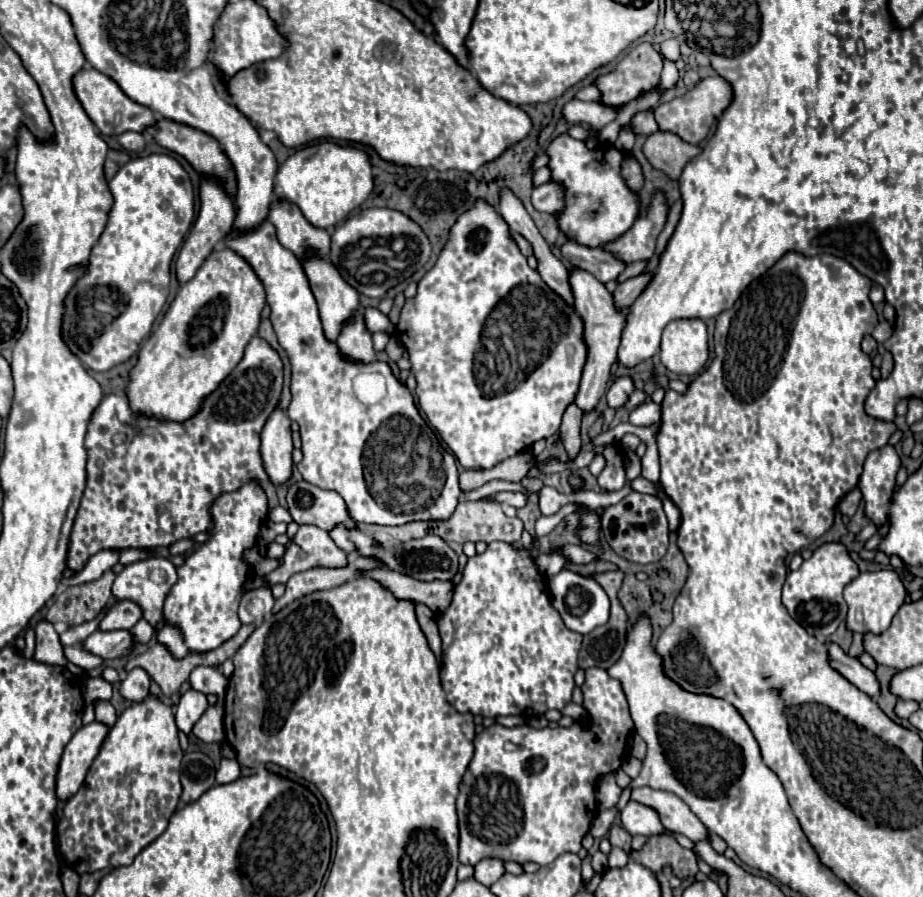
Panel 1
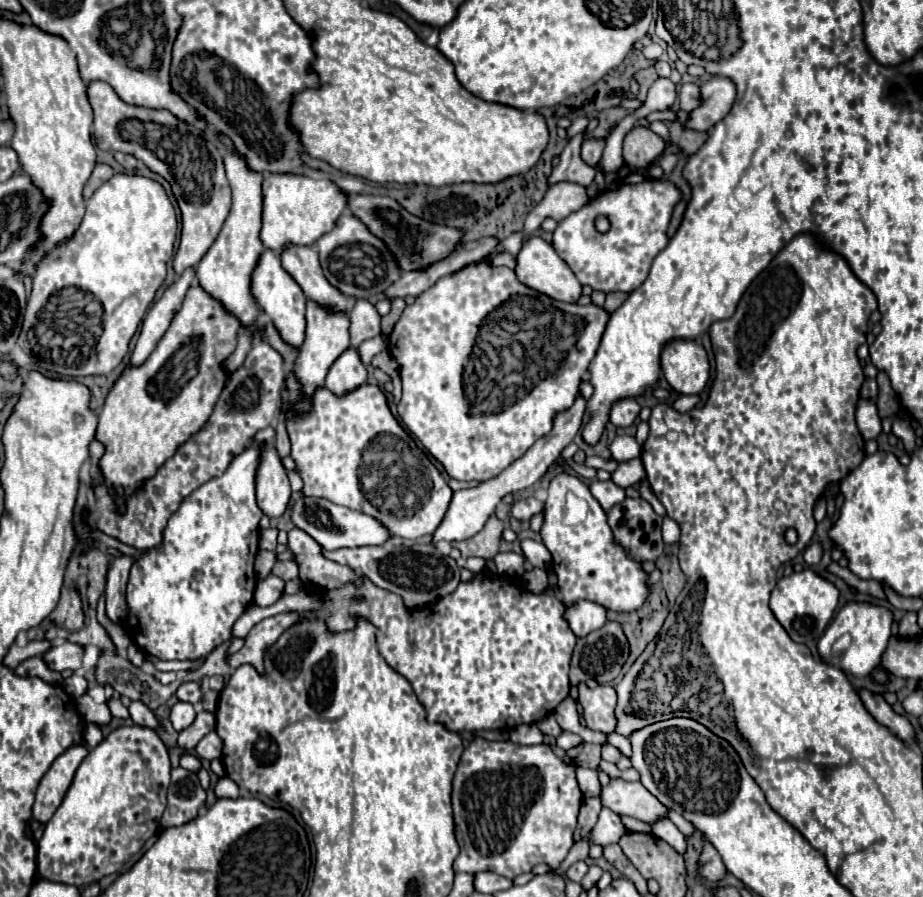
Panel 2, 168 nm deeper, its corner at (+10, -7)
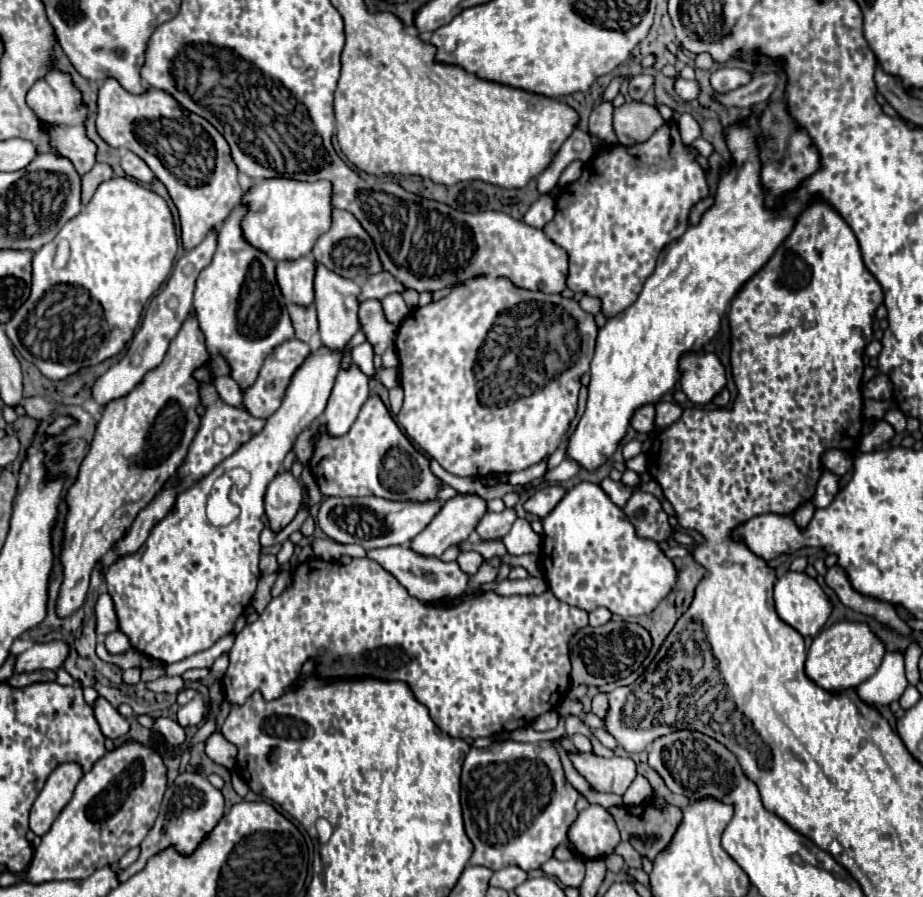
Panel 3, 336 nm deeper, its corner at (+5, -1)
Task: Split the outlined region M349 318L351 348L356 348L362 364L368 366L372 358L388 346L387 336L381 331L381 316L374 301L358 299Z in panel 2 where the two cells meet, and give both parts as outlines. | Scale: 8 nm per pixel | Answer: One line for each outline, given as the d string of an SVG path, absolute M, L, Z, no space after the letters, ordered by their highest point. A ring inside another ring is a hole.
M358 299L349 314L349 335L351 348L358 347L363 341L368 341L380 334L381 316L379 315L374 301Z
M380 334L372 339L368 339L368 341L363 341L355 348L356 352L360 356L360 360L362 360L362 364L368 366L372 361L372 358L374 358L378 353L381 353L381 351L385 351L387 346L387 336Z

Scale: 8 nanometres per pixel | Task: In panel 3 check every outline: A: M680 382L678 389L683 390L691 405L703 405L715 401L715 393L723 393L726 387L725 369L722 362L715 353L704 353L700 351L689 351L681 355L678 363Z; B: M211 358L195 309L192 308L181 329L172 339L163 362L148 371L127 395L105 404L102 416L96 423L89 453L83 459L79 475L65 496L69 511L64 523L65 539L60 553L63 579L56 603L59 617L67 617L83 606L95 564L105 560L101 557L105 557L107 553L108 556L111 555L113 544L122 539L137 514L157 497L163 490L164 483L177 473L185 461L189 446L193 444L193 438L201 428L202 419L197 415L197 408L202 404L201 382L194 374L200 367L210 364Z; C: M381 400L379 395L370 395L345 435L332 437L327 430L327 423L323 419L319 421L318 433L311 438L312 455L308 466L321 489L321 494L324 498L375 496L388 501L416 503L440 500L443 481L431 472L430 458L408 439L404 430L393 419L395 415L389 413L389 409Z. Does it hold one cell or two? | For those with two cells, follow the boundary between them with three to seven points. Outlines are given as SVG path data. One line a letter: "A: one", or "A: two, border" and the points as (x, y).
A: one
B: one
C: one

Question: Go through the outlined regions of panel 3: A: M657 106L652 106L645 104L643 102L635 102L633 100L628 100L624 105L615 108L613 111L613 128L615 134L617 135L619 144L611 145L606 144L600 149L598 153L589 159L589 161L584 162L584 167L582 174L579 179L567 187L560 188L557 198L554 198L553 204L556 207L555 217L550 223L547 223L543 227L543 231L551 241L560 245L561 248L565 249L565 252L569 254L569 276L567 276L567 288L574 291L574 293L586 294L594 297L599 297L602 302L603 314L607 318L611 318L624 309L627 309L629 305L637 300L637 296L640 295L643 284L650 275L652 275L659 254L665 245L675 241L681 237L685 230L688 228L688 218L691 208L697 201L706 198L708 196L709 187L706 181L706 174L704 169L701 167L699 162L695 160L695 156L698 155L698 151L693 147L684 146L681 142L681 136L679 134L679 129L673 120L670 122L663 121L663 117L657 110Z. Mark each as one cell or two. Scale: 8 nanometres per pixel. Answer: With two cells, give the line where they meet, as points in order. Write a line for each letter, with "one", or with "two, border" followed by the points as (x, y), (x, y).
A: two, border (666, 122), (639, 144), (631, 146), (619, 144)

